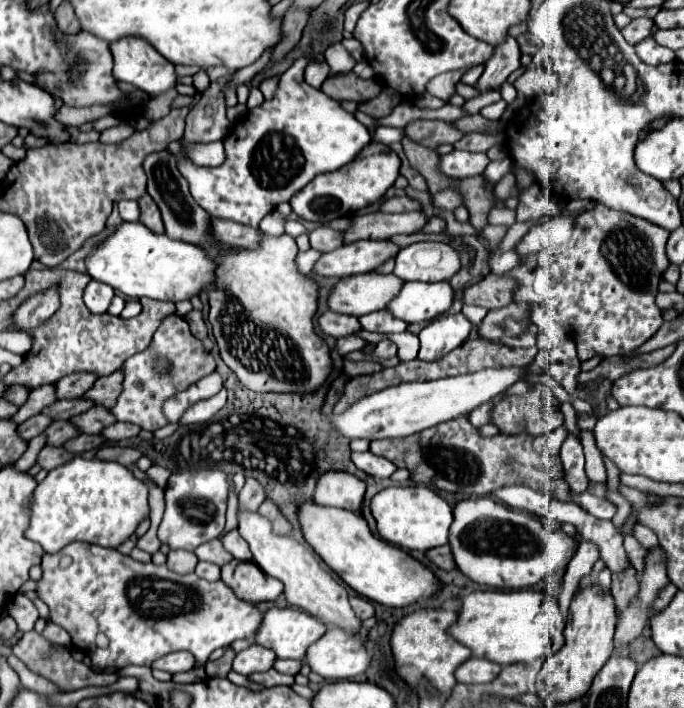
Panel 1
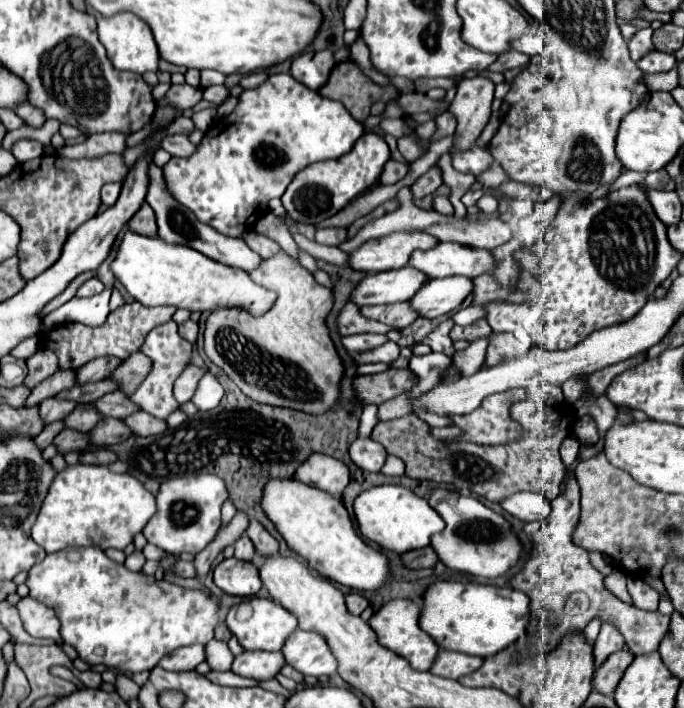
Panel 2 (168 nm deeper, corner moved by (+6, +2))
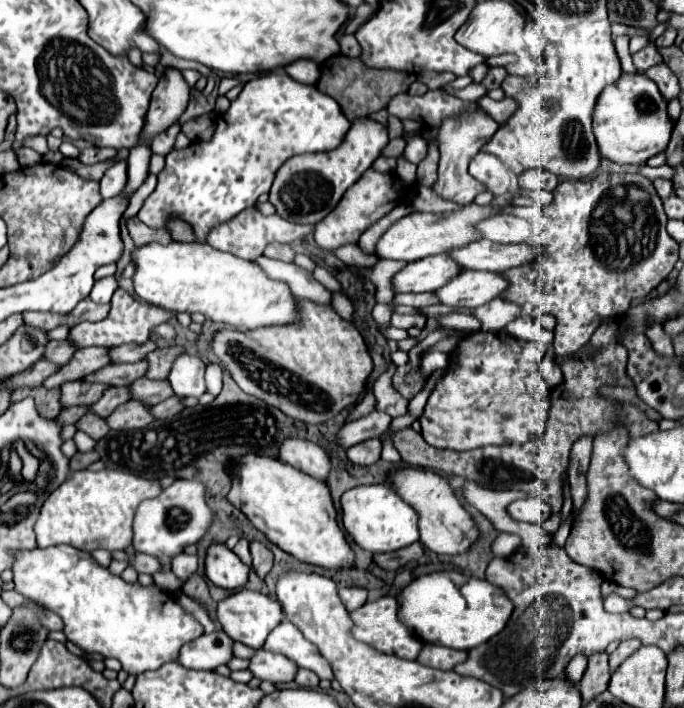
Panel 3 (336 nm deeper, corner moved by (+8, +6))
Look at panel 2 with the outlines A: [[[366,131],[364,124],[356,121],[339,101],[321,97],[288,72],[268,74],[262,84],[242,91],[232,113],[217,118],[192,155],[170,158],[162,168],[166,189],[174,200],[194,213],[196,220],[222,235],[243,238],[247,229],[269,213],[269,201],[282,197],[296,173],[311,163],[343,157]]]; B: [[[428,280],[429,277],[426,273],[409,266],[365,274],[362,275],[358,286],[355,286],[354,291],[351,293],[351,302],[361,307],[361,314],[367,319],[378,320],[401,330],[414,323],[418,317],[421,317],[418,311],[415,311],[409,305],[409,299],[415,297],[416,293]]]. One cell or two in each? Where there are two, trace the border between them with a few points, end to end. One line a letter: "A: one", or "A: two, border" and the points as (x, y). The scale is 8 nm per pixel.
A: one
B: two, border (408, 302), (399, 301), (376, 305), (365, 304), (361, 308)

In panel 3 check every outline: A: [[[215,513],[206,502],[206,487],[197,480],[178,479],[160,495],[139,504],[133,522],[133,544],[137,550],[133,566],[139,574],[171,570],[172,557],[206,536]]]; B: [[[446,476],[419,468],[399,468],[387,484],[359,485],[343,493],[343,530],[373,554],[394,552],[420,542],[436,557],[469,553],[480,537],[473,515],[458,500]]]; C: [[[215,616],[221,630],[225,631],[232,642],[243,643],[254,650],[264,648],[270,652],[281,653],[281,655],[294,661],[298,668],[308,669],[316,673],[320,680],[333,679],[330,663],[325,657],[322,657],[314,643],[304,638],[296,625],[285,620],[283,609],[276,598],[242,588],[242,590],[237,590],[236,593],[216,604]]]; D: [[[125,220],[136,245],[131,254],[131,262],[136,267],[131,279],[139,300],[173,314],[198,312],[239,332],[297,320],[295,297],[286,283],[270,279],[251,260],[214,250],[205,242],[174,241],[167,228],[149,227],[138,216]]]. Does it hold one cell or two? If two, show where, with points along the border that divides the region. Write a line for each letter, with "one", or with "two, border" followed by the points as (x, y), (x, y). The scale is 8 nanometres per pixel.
A: two, border (137, 552), (153, 554), (165, 569)
B: two, border (388, 482), (418, 513), (419, 541)
C: two, border (284, 620), (268, 634), (263, 642), (263, 647)
D: two, border (173, 240), (166, 243), (152, 241), (136, 246)

